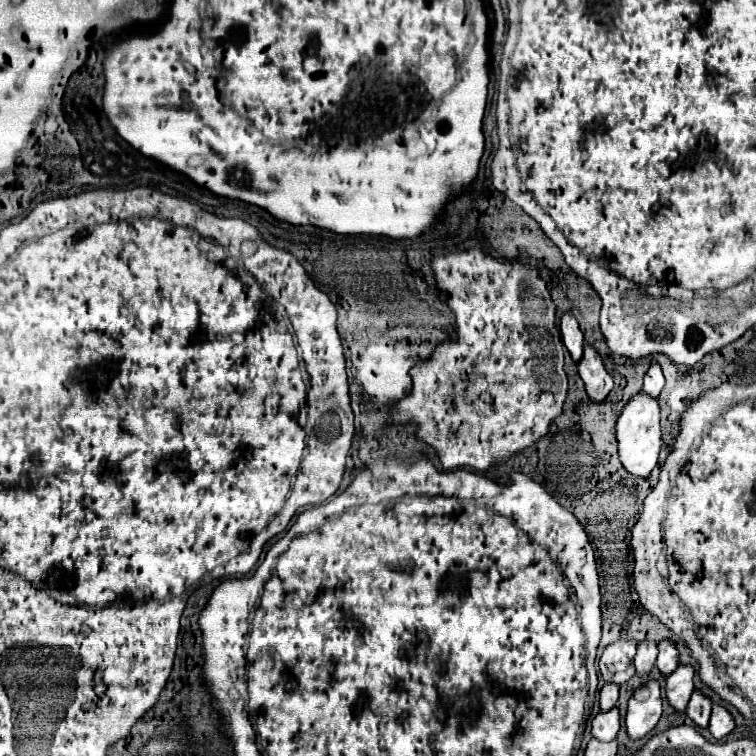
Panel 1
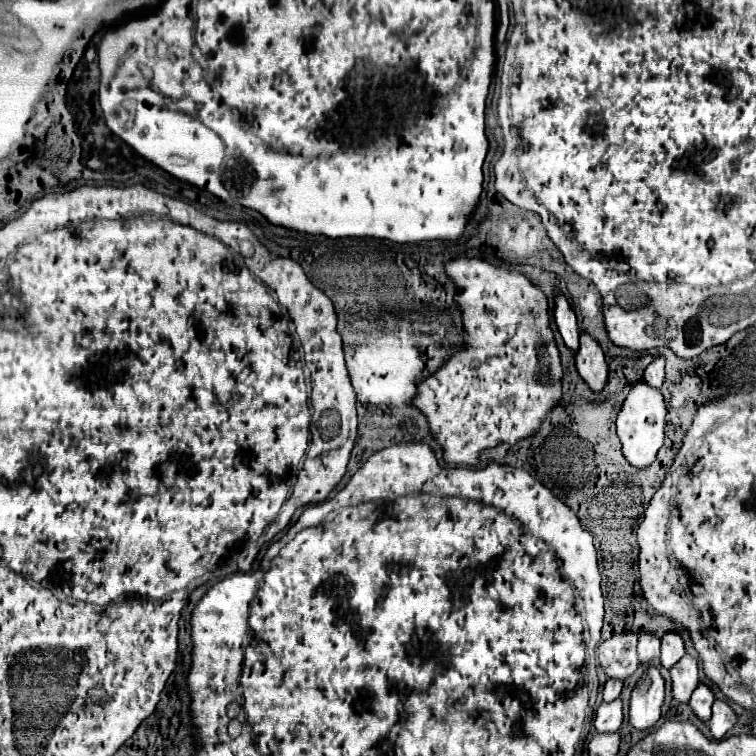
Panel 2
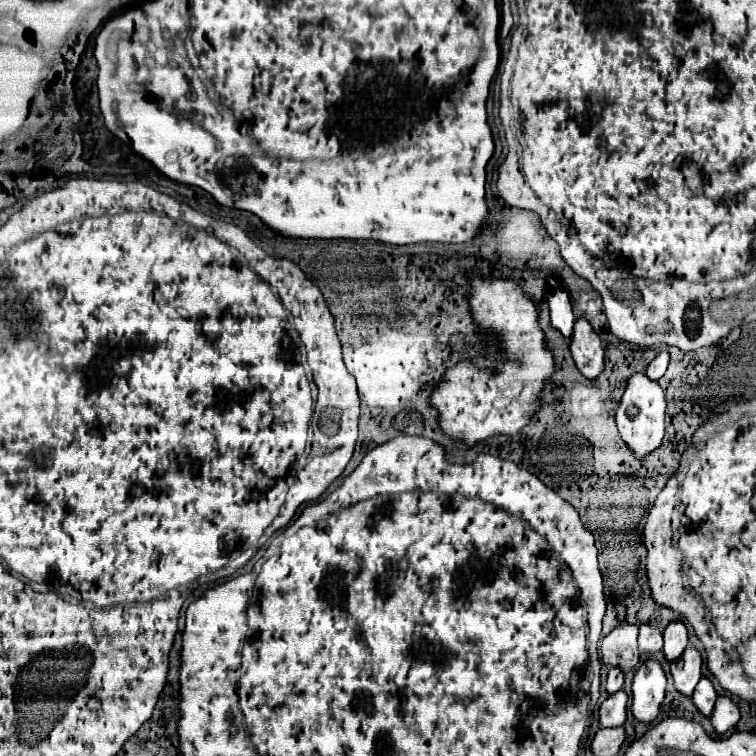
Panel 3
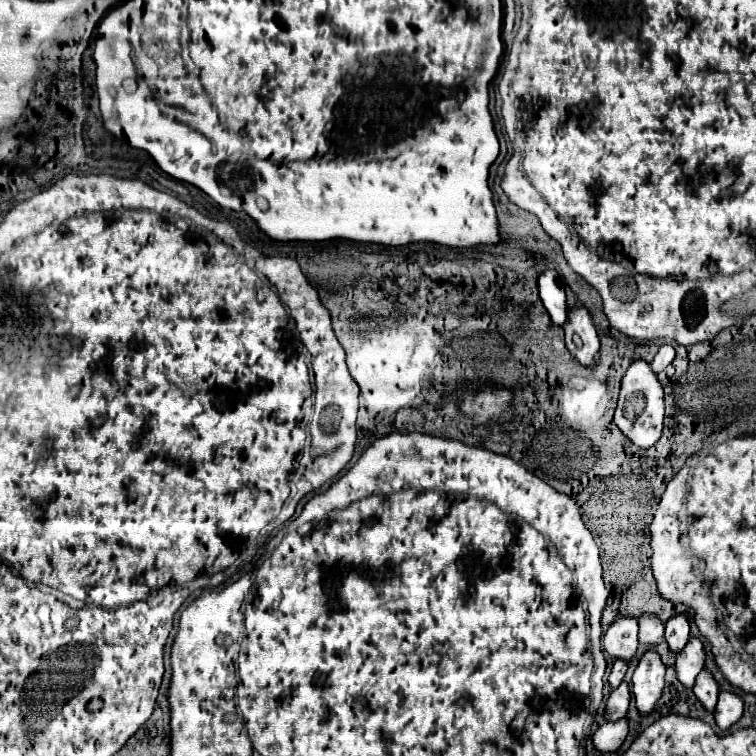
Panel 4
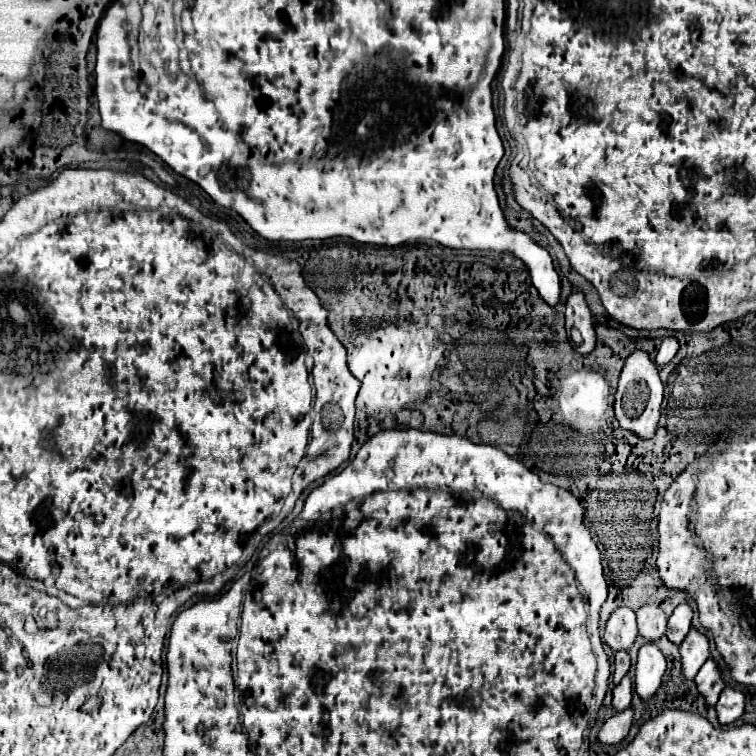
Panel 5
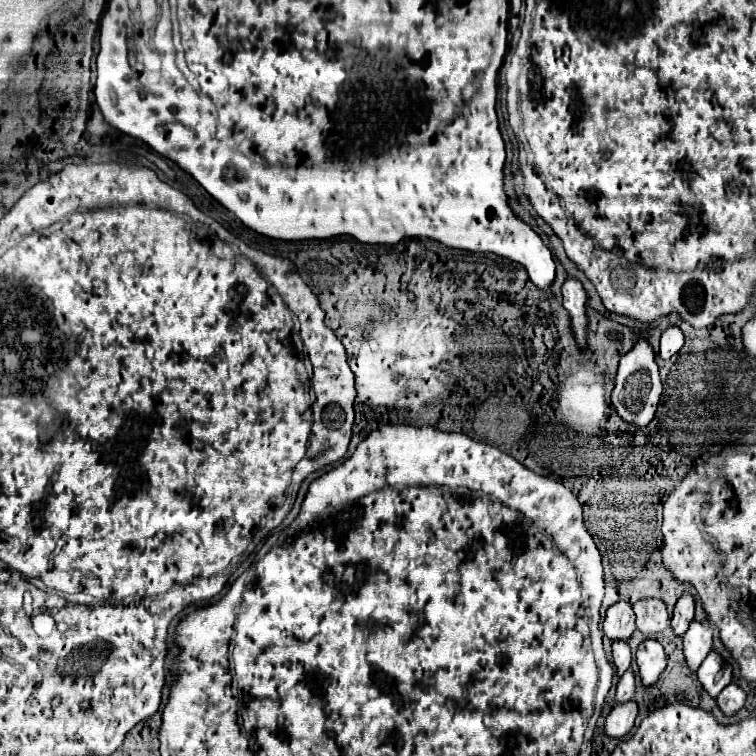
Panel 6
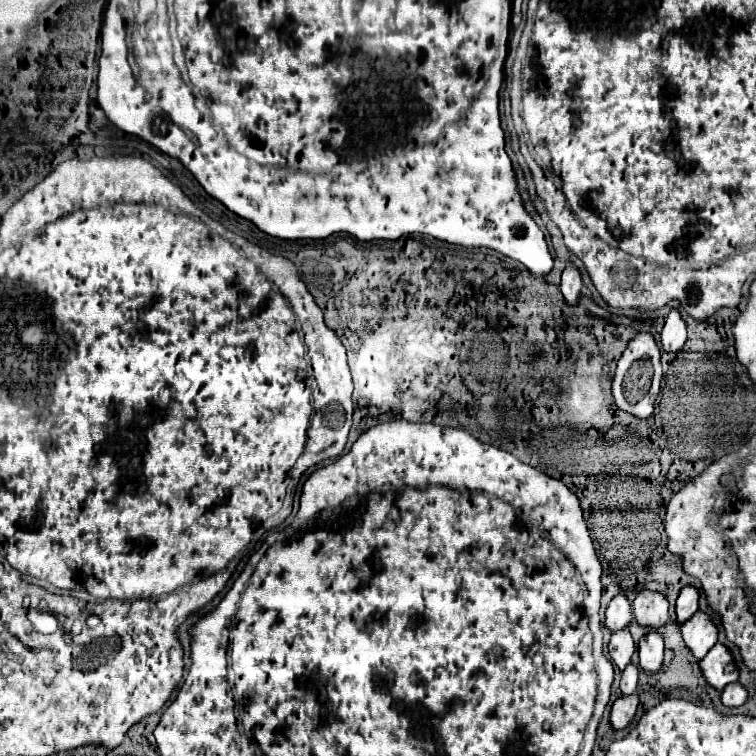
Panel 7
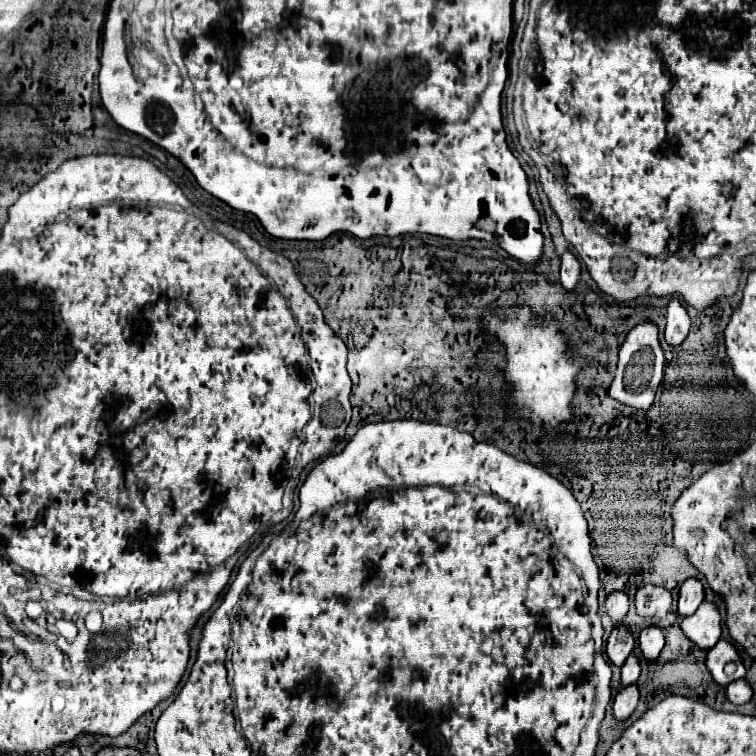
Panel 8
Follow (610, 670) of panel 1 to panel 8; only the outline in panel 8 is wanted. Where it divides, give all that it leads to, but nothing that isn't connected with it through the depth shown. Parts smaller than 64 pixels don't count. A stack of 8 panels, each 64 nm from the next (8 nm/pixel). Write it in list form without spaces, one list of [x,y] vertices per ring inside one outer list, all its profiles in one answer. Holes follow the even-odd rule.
[[[612,592],[606,598],[606,612],[614,624],[622,624],[624,616],[628,614],[628,596],[624,592]]]

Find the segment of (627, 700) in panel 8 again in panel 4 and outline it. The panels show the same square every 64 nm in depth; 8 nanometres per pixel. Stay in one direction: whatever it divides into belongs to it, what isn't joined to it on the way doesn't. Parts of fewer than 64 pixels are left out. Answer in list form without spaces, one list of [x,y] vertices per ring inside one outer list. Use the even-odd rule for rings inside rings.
[[[618,720],[616,724],[604,724],[600,726],[594,736],[592,736],[592,742],[594,742],[594,748],[598,752],[616,752],[624,738],[628,736],[628,720]]]

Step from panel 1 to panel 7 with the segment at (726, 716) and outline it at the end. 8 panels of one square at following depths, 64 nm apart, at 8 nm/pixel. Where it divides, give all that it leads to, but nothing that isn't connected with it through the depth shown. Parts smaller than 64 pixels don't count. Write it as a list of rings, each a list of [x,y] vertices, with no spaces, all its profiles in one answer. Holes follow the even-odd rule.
[[[732,682],[732,684],[728,684],[728,686],[722,690],[722,694],[720,694],[722,704],[728,706],[728,708],[742,706],[742,704],[746,702],[746,698],[748,698],[748,692],[744,690],[744,686],[742,686],[740,682]]]

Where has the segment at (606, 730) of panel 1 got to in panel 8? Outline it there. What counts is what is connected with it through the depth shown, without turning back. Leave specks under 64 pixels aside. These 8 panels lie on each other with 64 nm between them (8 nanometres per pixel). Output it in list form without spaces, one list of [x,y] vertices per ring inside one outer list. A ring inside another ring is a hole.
[[[632,654],[632,656],[626,660],[624,668],[622,668],[622,686],[636,684],[638,676],[640,676],[640,660]]]

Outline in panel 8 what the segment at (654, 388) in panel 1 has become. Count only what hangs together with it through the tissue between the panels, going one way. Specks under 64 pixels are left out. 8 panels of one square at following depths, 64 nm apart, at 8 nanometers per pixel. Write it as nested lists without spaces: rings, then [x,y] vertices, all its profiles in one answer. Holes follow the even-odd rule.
[[[672,298],[666,312],[666,328],[664,328],[664,340],[668,346],[680,346],[690,330],[690,318],[686,308]]]

